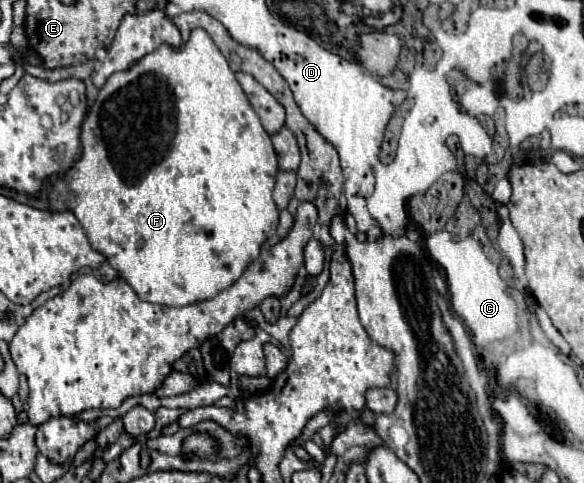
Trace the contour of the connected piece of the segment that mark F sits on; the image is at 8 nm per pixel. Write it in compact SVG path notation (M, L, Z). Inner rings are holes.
M195 28L189 40L183 42L179 48L161 44L157 50L133 62L127 70L115 72L99 90L99 96L93 102L93 110L89 108L89 114L83 122L81 144L83 144L81 158L65 174L65 178L53 182L53 188L49 192L49 210L51 212L65 212L65 208L71 210L81 222L85 234L89 236L93 250L105 256L105 260L129 282L129 286L137 292L141 300L163 306L187 306L201 300L209 300L217 296L221 290L229 288L233 282L237 282L245 272L245 268L259 258L261 244L267 238L271 238L271 232L273 234L277 232L279 210L273 202L273 188L279 166L277 166L277 154L271 144L271 136L265 132L255 110L249 106L249 100L245 98L245 92L241 90L225 56L203 28Z

